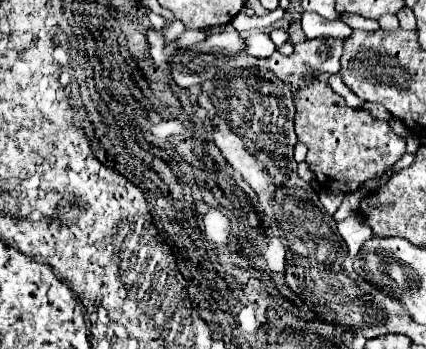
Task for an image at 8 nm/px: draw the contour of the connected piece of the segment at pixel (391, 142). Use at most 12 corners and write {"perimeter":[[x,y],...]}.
{"perimeter":[[324,78],[294,92],[296,136],[324,190],[356,192],[404,136]]}

